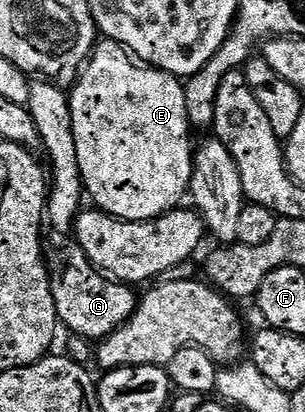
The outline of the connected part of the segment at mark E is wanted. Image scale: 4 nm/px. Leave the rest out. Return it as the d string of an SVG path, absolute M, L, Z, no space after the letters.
M103 41L91 52L91 58L87 60L81 74L76 78L69 91L71 100L71 124L73 125L73 141L77 145L77 161L79 172L83 178L83 186L86 194L95 198L94 206L98 210L114 215L117 219L125 219L128 223L140 223L146 219L155 219L164 215L167 211L174 211L180 206L183 194L188 194L193 178L193 147L191 151L191 134L193 128L187 120L187 93L184 84L176 76L168 71L160 71L157 67L144 65L136 61L131 52L120 43Z

